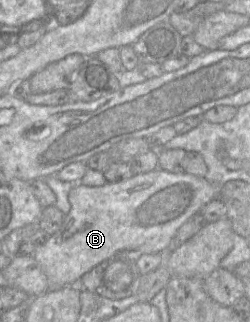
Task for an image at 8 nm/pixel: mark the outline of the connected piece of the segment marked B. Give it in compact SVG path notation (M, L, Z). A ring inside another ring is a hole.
M160 168L132 175L130 178L102 186L86 186L77 183L68 194L70 211L65 214L58 231L33 252L32 256L46 275L49 289L78 286L81 277L105 260L127 258L136 262L143 254L165 253L178 228L214 198L220 186L209 183L205 177L185 172L171 173Z

